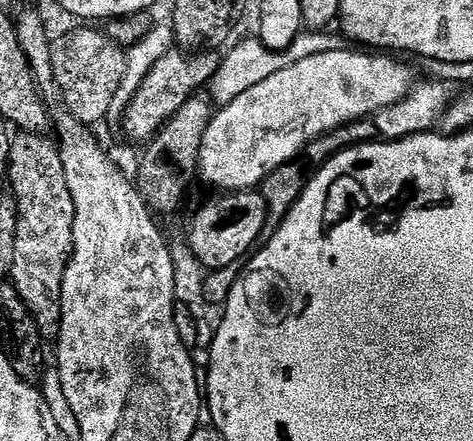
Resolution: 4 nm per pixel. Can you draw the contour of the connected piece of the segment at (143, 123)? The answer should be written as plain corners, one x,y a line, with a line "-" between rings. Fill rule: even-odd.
198,49
187,59
178,59
170,67
169,54
163,53
152,65
152,69
144,77
140,89
132,97
124,116
124,128
134,139
149,141
161,131
162,126
170,120
172,106
170,107
170,75
178,84
174,91
181,97
190,97
195,94
194,87
202,87
210,78
217,76
220,71
220,55
214,49

